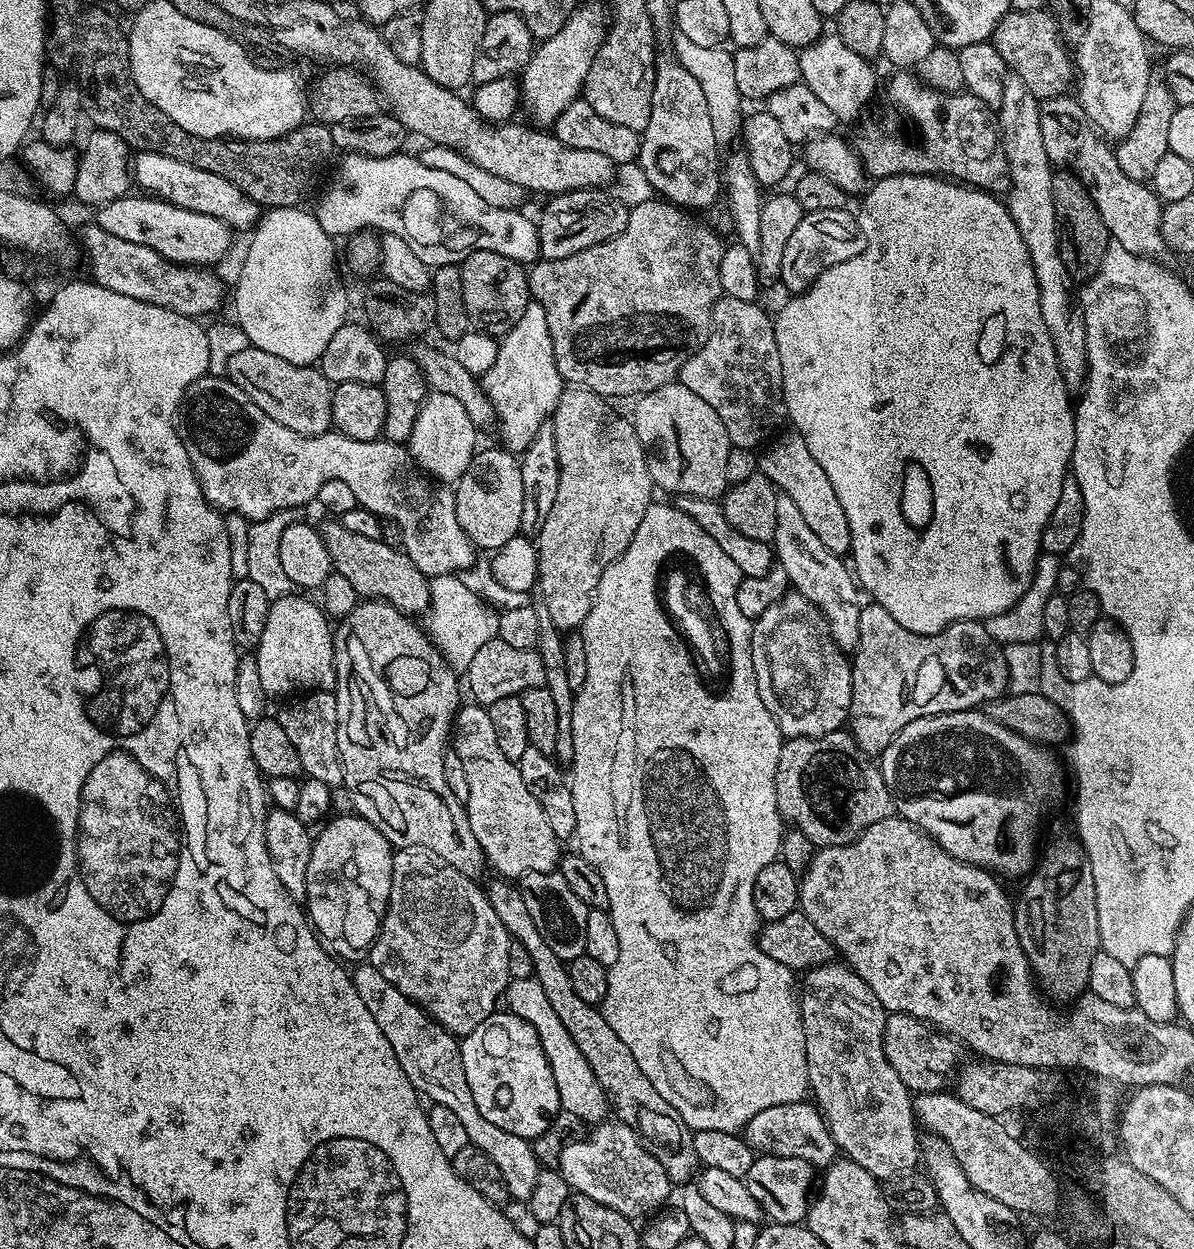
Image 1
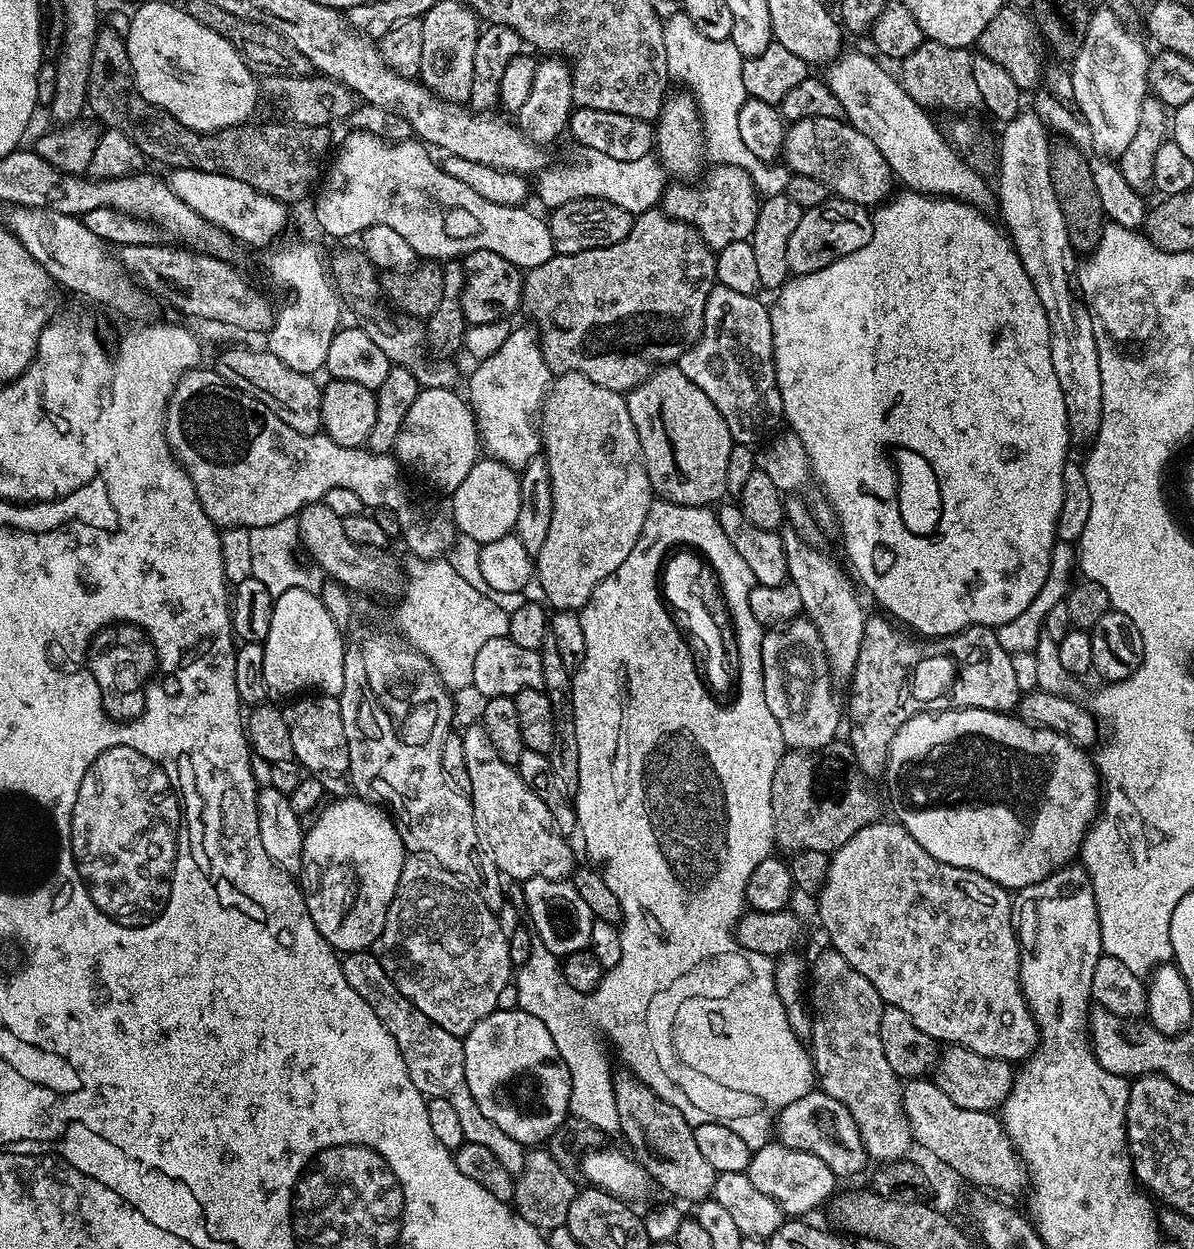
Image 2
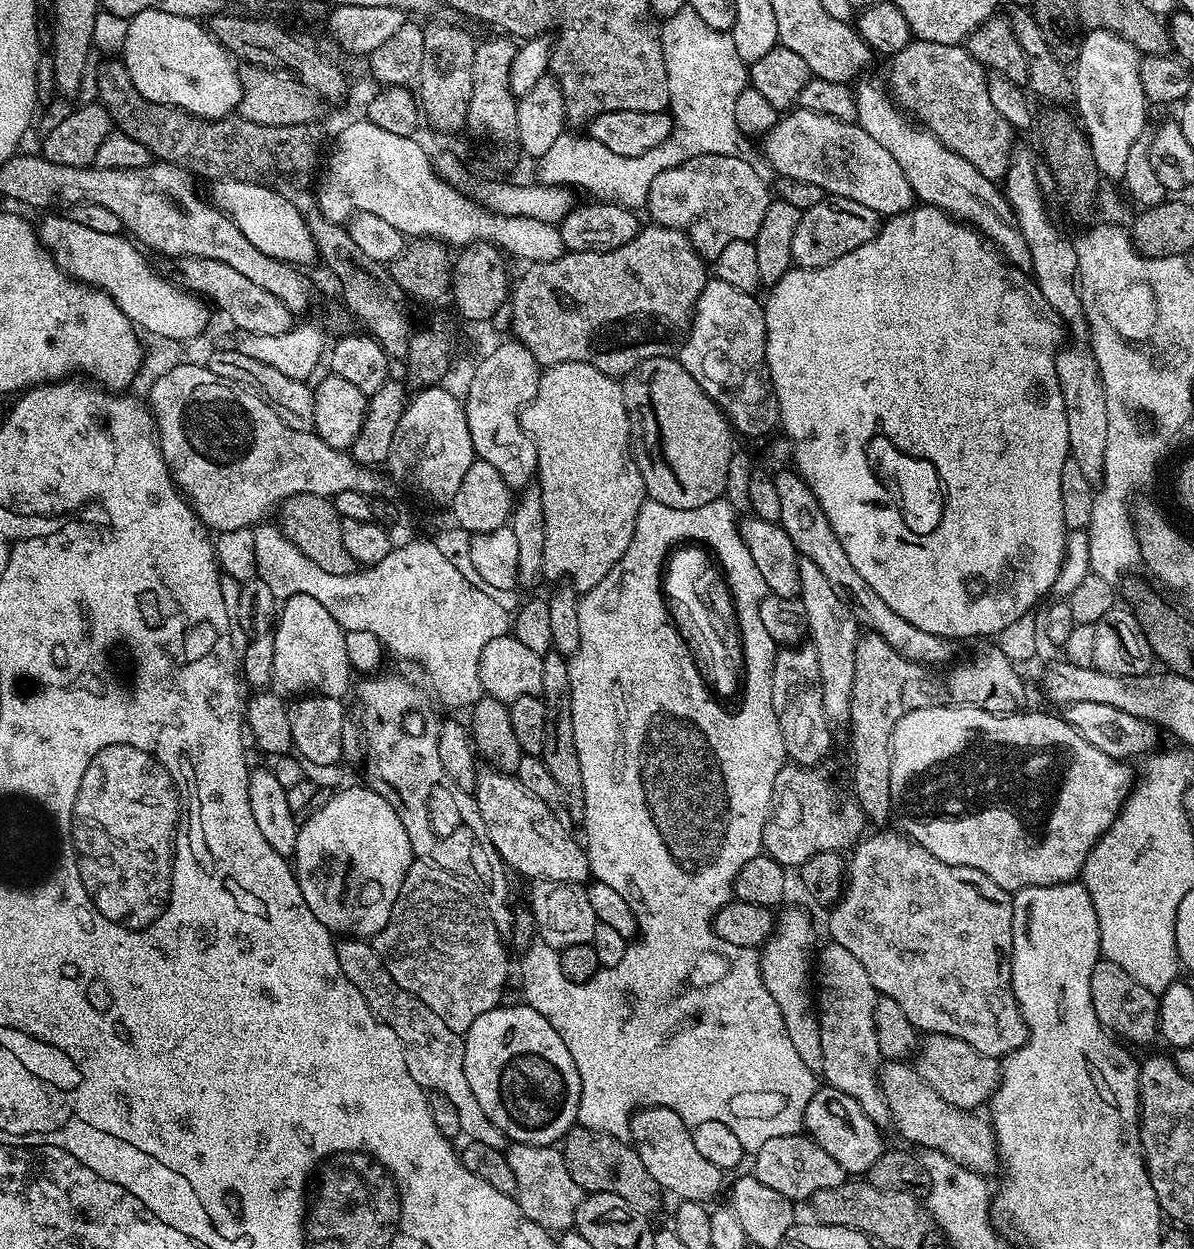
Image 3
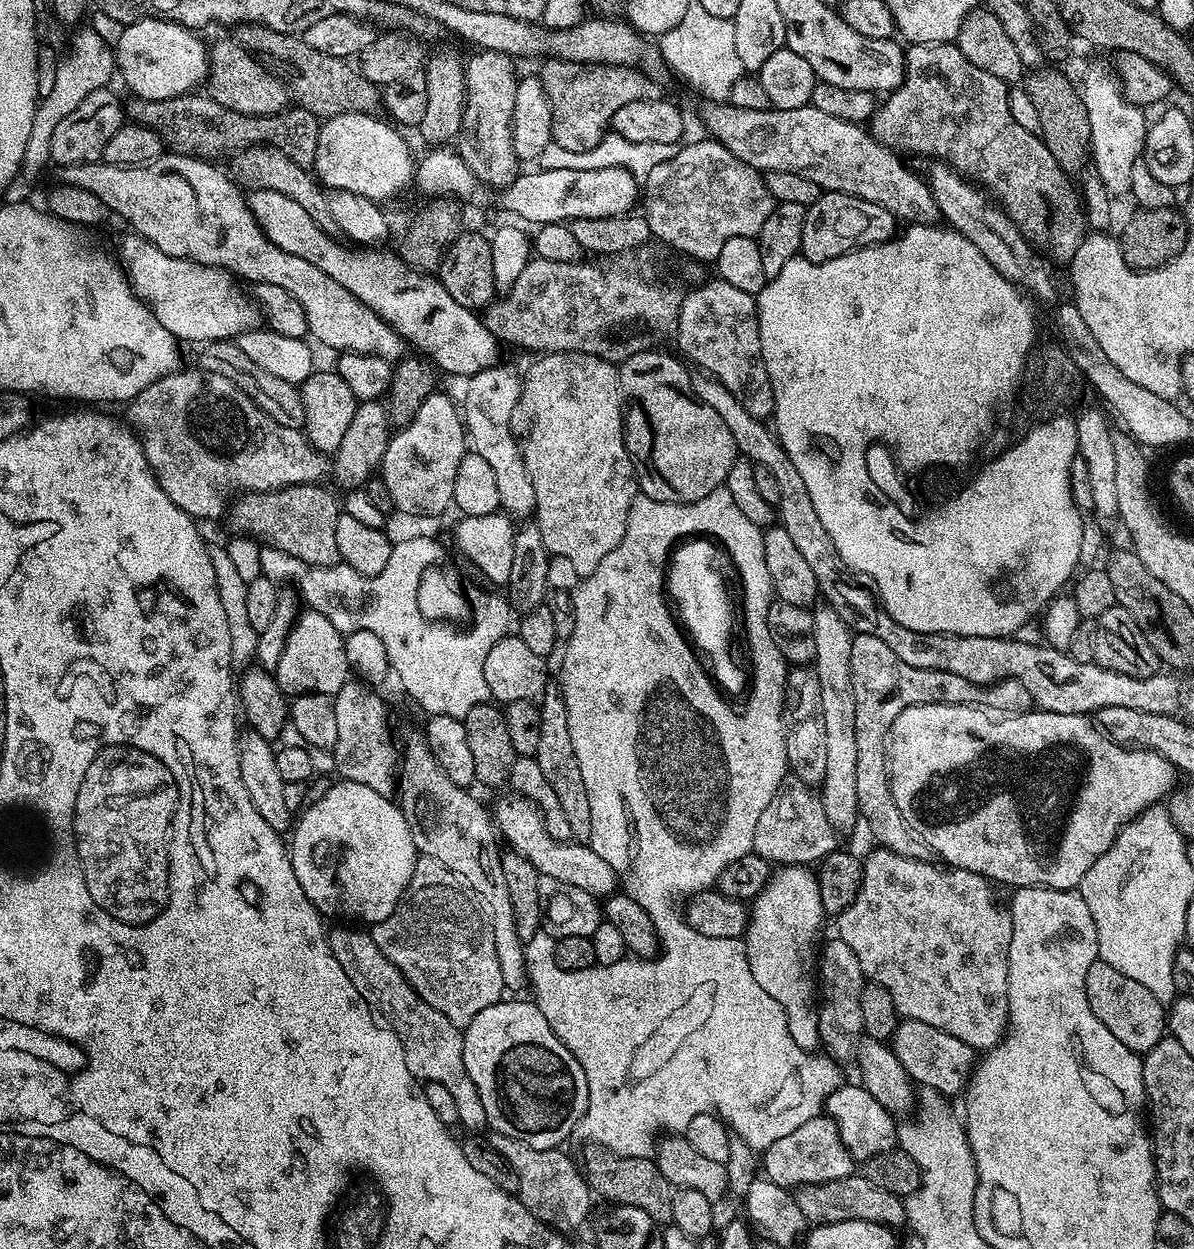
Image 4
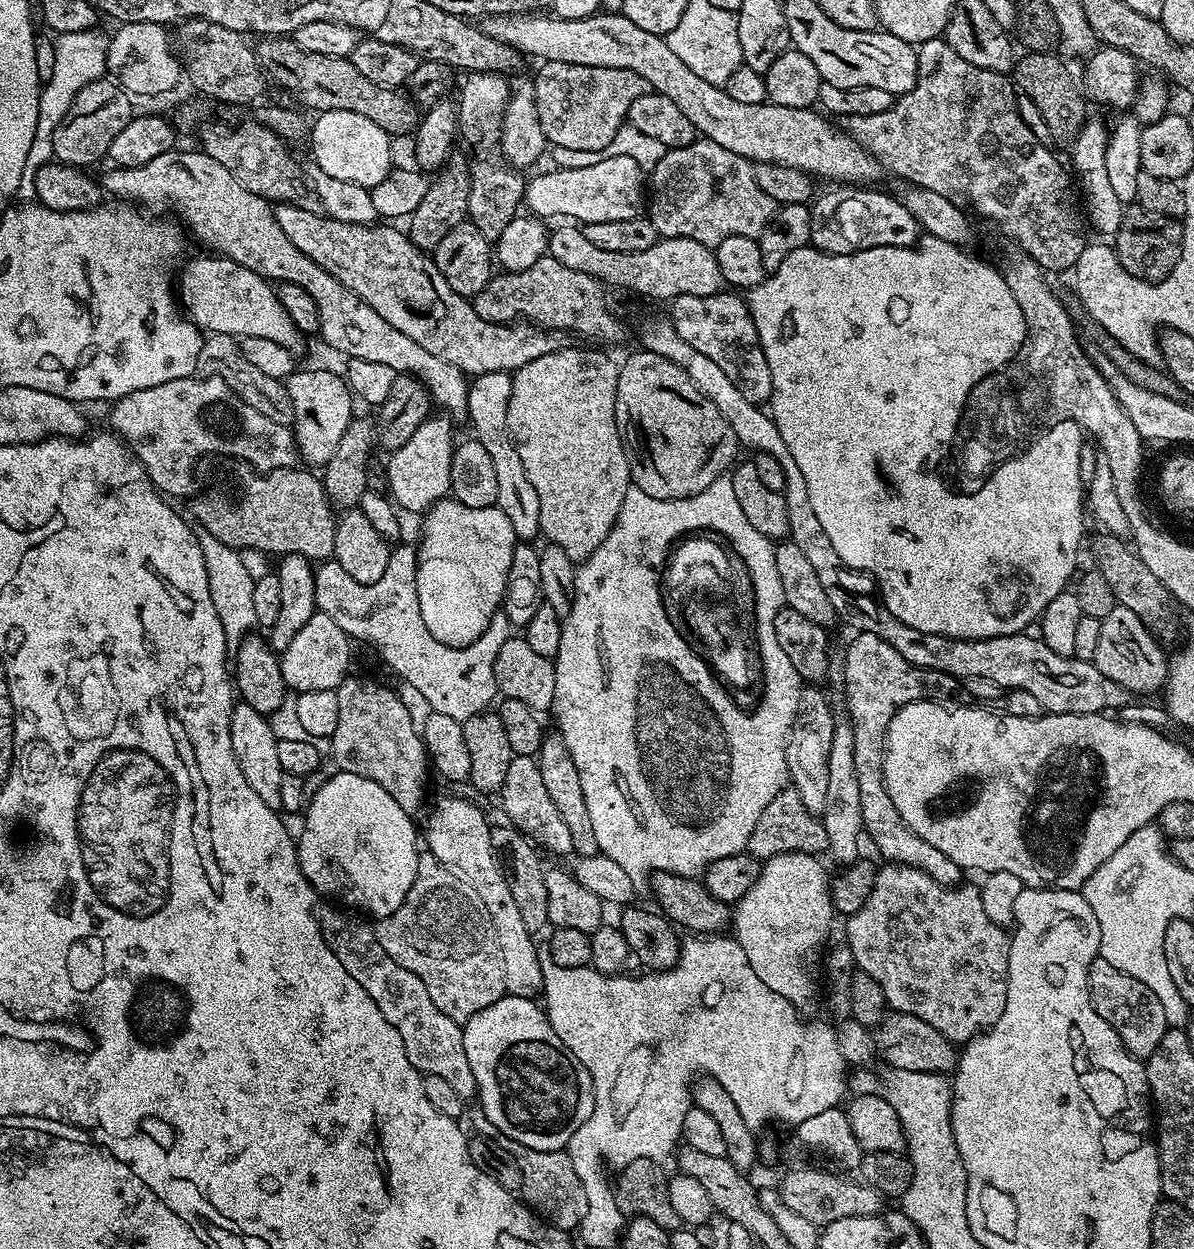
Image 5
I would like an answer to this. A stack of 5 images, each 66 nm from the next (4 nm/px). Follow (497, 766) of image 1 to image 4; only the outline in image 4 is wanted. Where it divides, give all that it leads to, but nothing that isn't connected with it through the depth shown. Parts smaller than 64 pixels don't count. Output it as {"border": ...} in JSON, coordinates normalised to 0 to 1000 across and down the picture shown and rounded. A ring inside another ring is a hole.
{"border":[[[425,636],[414,647],[414,662],[420,670],[421,675],[428,681],[432,682],[444,693],[447,693],[453,702],[466,705],[472,708],[483,708],[495,717],[508,719],[517,713],[518,705],[516,698],[506,692],[506,689],[492,675],[465,673],[456,663],[456,655],[452,653],[451,647],[441,640],[440,637]]]}

